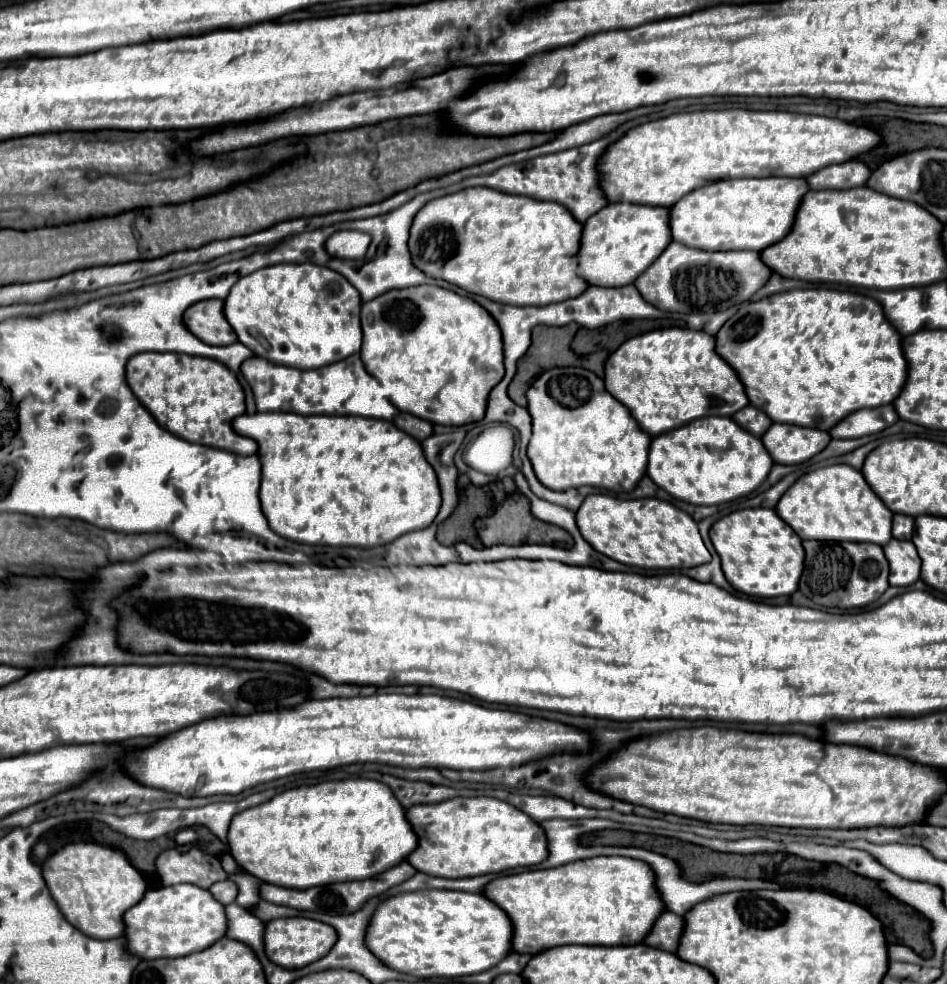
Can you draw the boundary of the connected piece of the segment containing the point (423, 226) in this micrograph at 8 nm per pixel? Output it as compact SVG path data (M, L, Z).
M477 186L427 202L413 220L409 248L417 268L433 278L447 280L469 294L481 294L499 304L547 306L581 296L581 292L589 286L585 278L577 274L575 256L581 246L581 232L583 226L573 220L573 214L563 204Z

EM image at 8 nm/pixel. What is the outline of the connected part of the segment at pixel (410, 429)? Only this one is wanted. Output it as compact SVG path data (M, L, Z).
M401 412L393 422L395 422L397 428L401 428L401 430L407 432L407 434L411 434L411 436L417 438L419 442L425 440L425 438L429 438L429 436L433 434L433 424L429 424L427 420L421 420L421 418L413 416L413 414Z

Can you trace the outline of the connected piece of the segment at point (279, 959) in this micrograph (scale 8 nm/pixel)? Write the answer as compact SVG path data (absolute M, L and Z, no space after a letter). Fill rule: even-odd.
M281 918L279 922L271 920L265 926L265 952L271 962L285 968L303 968L327 956L333 944L337 942L337 932L319 920L311 918Z

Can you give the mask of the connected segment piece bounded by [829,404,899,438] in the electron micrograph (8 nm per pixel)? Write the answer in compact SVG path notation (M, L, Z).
M891 404L881 408L857 410L849 414L845 420L841 420L829 434L833 438L861 438L867 434L877 434L895 424L897 420L899 416Z

